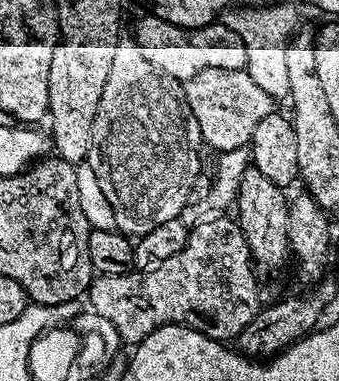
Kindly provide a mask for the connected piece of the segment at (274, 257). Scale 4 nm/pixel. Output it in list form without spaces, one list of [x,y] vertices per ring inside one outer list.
[[[249,165],[240,179],[240,191],[236,195],[234,210],[239,210],[237,222],[245,241],[249,245],[252,264],[260,276],[271,275],[278,267],[289,263],[287,245],[287,226],[289,225],[289,195],[284,188],[279,187],[265,173],[261,173]]]

